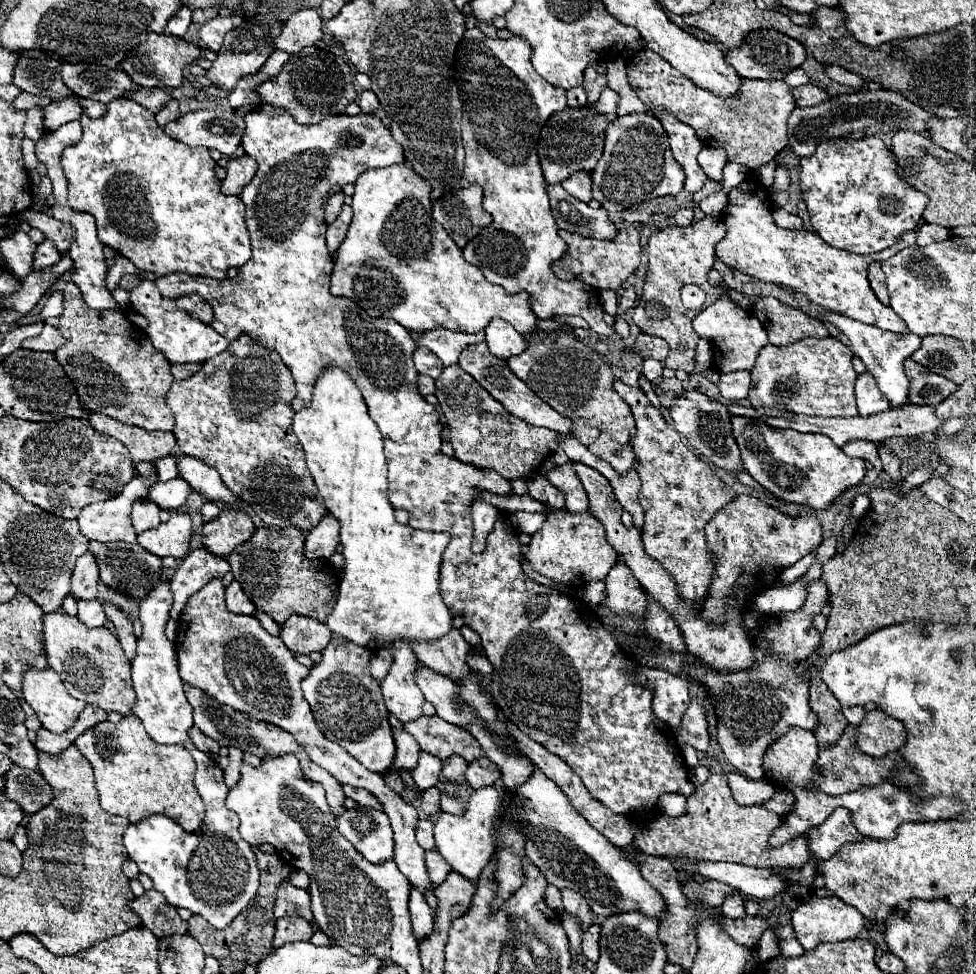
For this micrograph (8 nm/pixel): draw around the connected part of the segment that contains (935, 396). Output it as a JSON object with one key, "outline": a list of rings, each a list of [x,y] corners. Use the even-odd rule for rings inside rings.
{"outline":[[[910,358],[904,362],[904,372],[910,380],[910,392],[908,392],[910,404],[934,406],[934,404],[946,400],[946,396],[950,396],[958,388],[948,378],[942,378],[942,376],[930,372],[928,368],[916,364]]]}

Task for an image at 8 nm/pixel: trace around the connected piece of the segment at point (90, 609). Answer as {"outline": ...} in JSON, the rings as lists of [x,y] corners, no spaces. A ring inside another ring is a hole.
{"outline":[[[76,600],[78,602],[78,620],[90,628],[98,628],[106,624],[106,614],[102,602],[98,600]]]}

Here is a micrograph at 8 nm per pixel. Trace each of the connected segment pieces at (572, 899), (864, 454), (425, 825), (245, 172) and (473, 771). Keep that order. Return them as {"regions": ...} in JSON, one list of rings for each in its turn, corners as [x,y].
{"regions":[[[[562,890],[562,902],[564,902],[566,912],[580,918],[580,924],[582,924],[584,930],[594,922],[594,914],[590,912],[588,902],[586,902],[586,898],[582,894],[578,894],[574,890]]],[[[852,440],[842,450],[844,450],[846,456],[856,456],[856,458],[862,458],[862,460],[872,462],[874,466],[872,472],[874,472],[875,476],[878,476],[882,472],[882,464],[880,464],[878,450],[876,450],[876,444],[874,442],[870,442],[870,440]]],[[[418,820],[418,828],[416,828],[416,840],[418,844],[424,848],[424,850],[436,850],[436,844],[434,844],[434,836],[432,836],[432,826],[434,822],[430,820]]],[[[236,156],[236,158],[228,158],[228,166],[226,166],[226,178],[220,186],[222,194],[232,194],[238,196],[242,192],[242,188],[250,182],[250,178],[254,176],[258,164],[252,156]]],[[[480,756],[478,760],[468,764],[466,780],[474,790],[478,790],[484,786],[494,786],[500,780],[500,772],[486,756]]]]}

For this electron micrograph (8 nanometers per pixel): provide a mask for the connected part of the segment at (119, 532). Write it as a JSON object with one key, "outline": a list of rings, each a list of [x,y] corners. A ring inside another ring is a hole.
{"outline":[[[134,476],[130,480],[130,484],[126,484],[126,488],[122,488],[122,492],[116,498],[82,508],[82,512],[80,512],[80,530],[82,530],[82,534],[88,540],[96,540],[96,542],[104,542],[104,544],[108,544],[108,542],[136,544],[136,532],[134,532],[132,522],[130,522],[130,508],[134,504],[134,500],[142,500],[142,498],[148,496],[152,482],[154,482],[152,478]]]}

